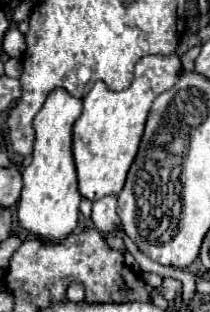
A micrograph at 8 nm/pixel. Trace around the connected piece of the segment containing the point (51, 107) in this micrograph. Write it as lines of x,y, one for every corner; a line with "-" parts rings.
54,90
48,94
40,114
34,118
36,142
32,152
32,164
22,170
24,188
18,200
18,224
44,244
60,244
78,226
78,182
72,160
72,124
82,112
82,102
72,98
66,90

